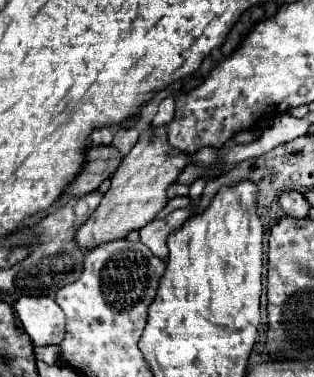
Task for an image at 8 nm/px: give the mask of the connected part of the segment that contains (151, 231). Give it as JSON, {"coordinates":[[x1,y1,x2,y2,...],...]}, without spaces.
{"coordinates":[[185,207,185,209,177,209,173,213,169,213,165,219,161,221,151,221,145,227,139,229,141,233,141,241,161,259,167,259,169,249,167,249,167,237,173,233,173,229,177,231,195,211]]}

